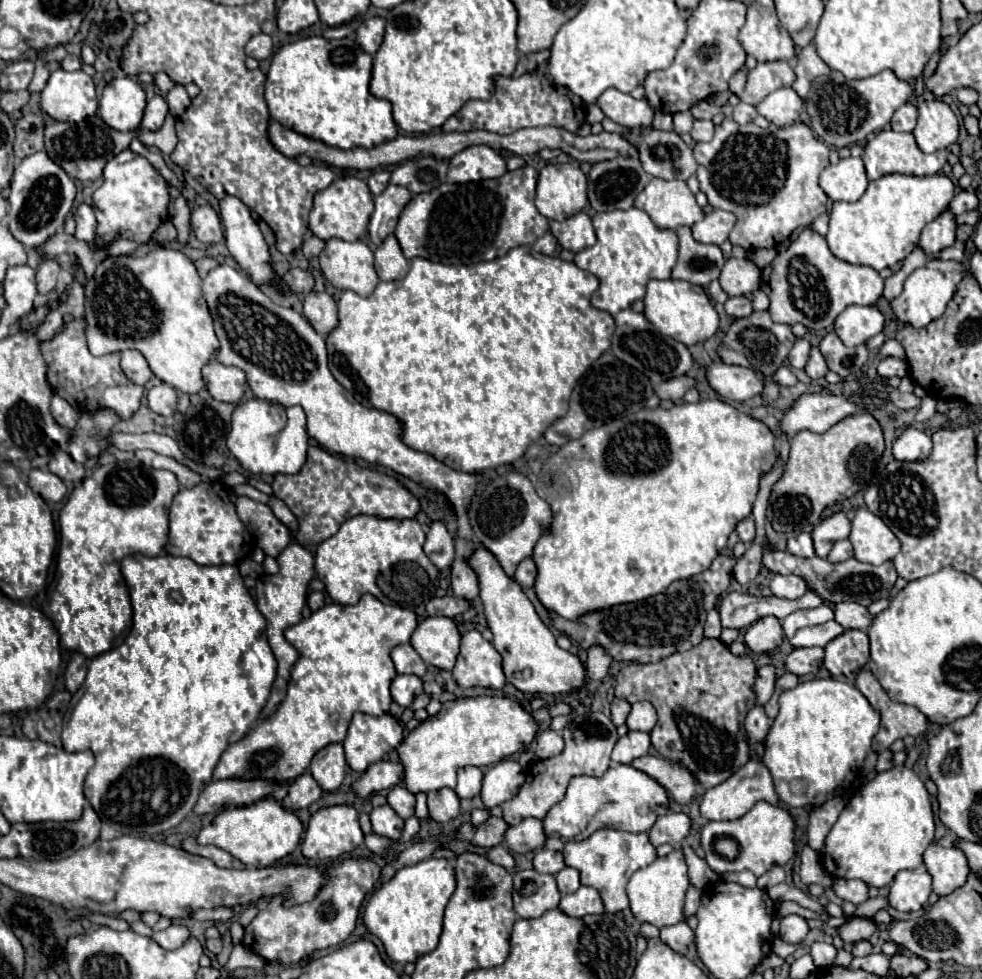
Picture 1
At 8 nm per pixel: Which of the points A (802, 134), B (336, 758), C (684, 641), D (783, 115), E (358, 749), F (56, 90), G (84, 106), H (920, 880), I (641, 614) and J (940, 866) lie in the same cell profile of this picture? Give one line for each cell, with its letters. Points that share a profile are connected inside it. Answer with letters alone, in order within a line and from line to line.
A
B
C I
D
E
F G
H
J

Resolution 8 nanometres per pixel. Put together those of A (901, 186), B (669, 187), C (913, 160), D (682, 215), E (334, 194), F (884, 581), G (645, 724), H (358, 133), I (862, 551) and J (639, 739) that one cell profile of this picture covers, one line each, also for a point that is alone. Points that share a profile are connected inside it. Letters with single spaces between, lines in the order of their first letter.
A
B D
C
E
F
G
H
I
J

